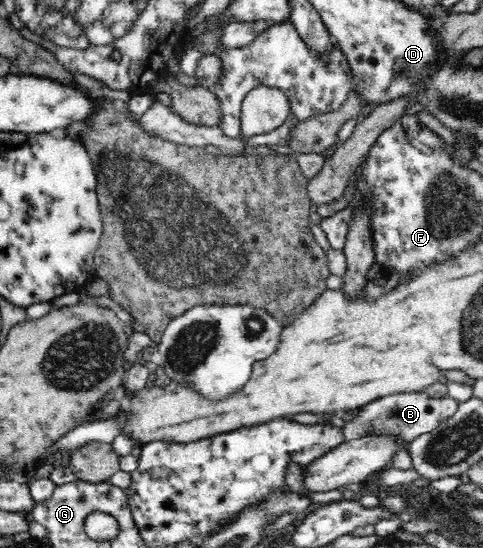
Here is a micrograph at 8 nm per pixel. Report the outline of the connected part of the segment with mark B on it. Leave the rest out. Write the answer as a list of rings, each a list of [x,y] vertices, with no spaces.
[[[424,391],[413,393],[388,394],[375,399],[358,410],[358,414],[351,421],[343,424],[347,440],[360,437],[369,431],[383,431],[383,433],[399,433],[401,441],[411,442],[417,436],[433,430],[440,422],[453,416],[460,402],[449,395],[443,398],[431,398]]]

